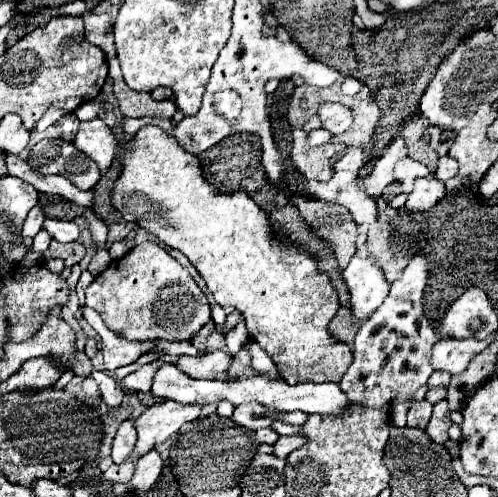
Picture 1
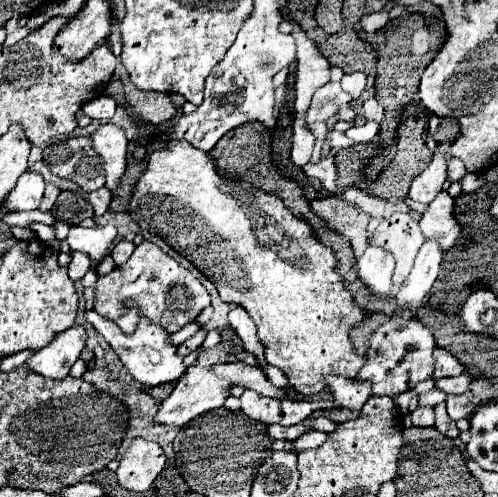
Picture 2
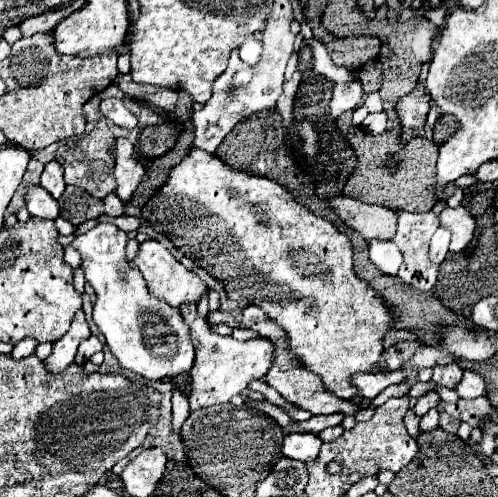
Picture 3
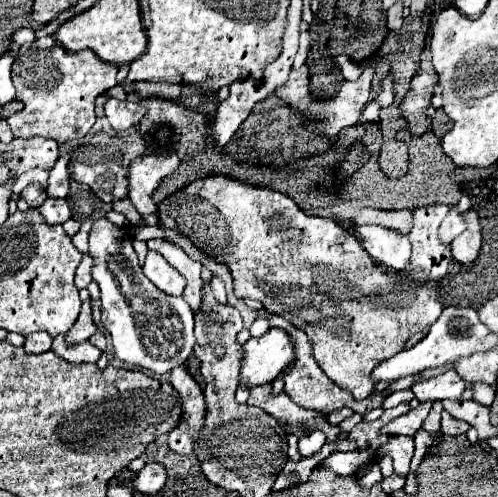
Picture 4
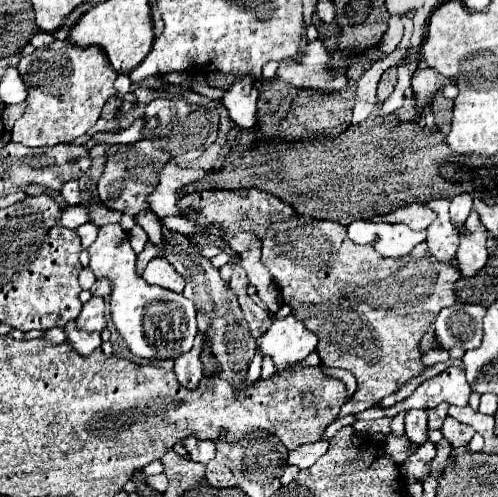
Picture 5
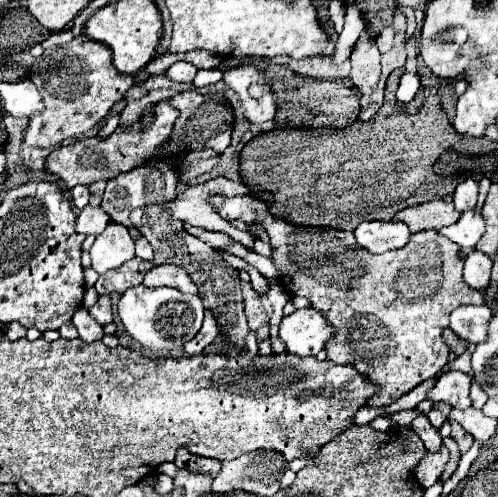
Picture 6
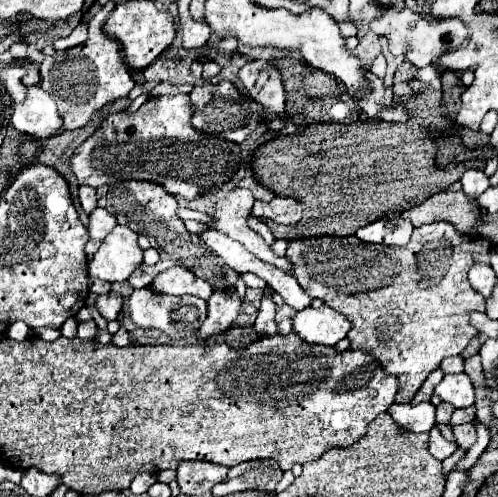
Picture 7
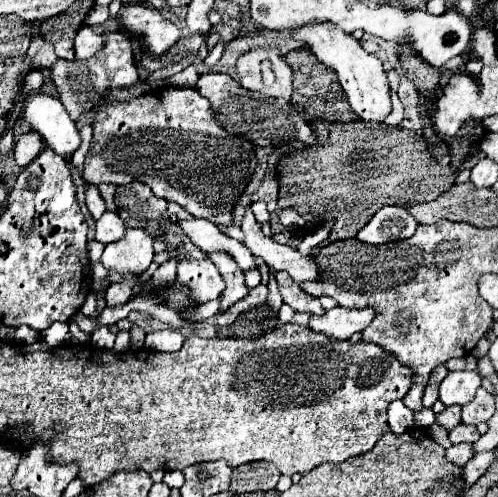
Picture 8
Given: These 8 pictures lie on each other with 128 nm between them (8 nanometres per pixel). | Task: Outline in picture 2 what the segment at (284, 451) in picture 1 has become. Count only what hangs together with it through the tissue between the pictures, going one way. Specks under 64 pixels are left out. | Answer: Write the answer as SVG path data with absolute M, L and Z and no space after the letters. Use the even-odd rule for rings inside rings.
M314 430L312 432L304 432L300 438L296 438L292 442L292 452L300 452L300 450L306 450L306 448L316 448L324 440L326 440L324 432L314 432Z

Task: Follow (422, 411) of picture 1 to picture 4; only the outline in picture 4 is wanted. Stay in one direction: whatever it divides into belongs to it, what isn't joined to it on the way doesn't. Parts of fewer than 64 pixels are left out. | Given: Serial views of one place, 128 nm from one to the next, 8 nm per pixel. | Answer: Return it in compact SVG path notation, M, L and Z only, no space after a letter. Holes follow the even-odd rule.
M434 402L428 418L422 424L422 428L426 432L430 432L430 434L438 434L440 432L440 412L442 412L442 402Z

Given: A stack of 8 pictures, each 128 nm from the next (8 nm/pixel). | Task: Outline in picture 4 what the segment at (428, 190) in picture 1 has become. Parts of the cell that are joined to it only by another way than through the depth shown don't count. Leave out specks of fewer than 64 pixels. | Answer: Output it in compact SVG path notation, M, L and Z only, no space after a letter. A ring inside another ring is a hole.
M468 210L462 214L466 220L466 230L454 238L452 246L452 256L454 260L462 262L462 264L470 264L476 260L478 252L480 252L480 242L482 242L482 234L480 234L480 220L478 214L474 210Z

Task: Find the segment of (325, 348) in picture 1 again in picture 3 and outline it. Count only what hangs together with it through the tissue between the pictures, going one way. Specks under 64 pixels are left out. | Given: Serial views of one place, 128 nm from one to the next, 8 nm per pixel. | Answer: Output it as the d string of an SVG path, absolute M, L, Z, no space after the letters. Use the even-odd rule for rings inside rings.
M192 148L168 170L166 182L150 196L140 216L148 220L150 226L154 224L154 232L164 234L182 254L192 258L194 264L220 280L230 300L262 308L264 314L286 332L290 352L300 366L320 376L326 392L344 400L356 396L356 388L348 384L348 376L370 372L374 360L380 360L384 350L382 338L392 320L374 290L354 276L352 244L328 220L308 212L280 184L236 172L200 148Z

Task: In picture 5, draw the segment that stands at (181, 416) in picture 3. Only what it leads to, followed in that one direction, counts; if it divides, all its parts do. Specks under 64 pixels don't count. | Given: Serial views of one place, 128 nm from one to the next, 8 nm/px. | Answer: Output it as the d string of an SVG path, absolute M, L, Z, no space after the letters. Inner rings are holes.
M202 334L196 336L194 340L194 348L190 352L186 352L184 356L174 360L174 374L178 378L178 382L188 388L188 390L196 390L200 380L202 380L202 362L200 362L200 352L202 352L202 344L204 338ZM188 436L188 438L174 444L174 452L188 458L188 460L206 464L208 460L214 458L216 448L214 448L212 440L196 440L194 436Z

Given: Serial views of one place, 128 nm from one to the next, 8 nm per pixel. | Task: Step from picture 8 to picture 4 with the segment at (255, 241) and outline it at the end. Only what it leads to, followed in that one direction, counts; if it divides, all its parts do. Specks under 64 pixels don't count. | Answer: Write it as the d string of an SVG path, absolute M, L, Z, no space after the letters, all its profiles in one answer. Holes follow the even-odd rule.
M158 150L158 152L150 152L144 156L138 156L130 162L128 166L128 200L132 202L132 206L140 212L140 214L154 214L156 212L156 204L152 202L152 192L156 190L156 184L164 178L170 176L176 168L178 168L178 156L174 150Z

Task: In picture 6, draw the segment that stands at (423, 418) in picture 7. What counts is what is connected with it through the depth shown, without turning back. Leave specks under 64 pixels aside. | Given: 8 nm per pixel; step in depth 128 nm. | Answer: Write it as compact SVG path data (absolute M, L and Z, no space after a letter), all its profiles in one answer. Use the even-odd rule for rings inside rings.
M360 408L358 412L356 412L356 418L354 418L354 422L356 422L356 426L362 426L362 424L366 424L366 422L370 422L370 420L374 420L376 416L382 416L384 412L382 412L384 408ZM410 410L410 412L398 412L398 414L384 414L384 416L390 416L398 426L406 426L410 428L410 422L412 418L416 418L420 412L418 410Z

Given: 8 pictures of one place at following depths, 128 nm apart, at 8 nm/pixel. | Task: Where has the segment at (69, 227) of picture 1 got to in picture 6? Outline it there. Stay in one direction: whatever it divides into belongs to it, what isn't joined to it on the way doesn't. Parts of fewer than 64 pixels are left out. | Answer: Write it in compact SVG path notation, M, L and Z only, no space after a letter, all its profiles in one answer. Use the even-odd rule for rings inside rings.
M108 224L106 230L96 238L90 248L92 268L98 274L104 274L112 268L120 268L126 260L134 258L134 240L128 234L128 228L122 224ZM128 288L118 302L118 314L126 332L148 352L170 352L190 342L204 318L202 302L196 294L182 294L172 288Z

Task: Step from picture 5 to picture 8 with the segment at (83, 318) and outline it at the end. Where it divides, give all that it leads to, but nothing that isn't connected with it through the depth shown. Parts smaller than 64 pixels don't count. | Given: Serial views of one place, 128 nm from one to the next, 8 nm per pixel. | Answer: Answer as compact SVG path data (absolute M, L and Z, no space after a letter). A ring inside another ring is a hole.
M132 276L132 278L124 278L124 280L118 282L118 284L110 284L110 286L106 288L106 294L104 294L106 306L110 306L110 308L114 308L114 306L124 306L124 304L130 300L130 296L132 296L132 284L134 284L136 280L138 280L138 278Z

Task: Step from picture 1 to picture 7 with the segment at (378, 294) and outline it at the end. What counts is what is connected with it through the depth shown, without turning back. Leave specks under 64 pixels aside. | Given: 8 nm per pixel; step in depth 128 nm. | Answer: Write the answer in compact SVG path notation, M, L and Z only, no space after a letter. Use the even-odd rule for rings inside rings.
M400 214L384 216L384 220L376 220L364 228L358 228L356 236L362 242L384 244L384 246L404 246L410 240L414 226L402 218Z

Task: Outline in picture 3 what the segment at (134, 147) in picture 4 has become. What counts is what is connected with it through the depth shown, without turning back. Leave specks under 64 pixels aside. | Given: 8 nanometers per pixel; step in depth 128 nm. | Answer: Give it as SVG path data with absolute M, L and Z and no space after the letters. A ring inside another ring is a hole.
M100 120L88 136L82 136L76 142L62 144L56 150L56 162L60 162L60 166L64 168L66 184L78 186L78 188L90 192L94 198L100 198L100 200L106 194L114 192L116 190L116 180L112 176L112 164L114 164L114 160L112 160L112 140L114 140L114 136L108 130L106 122Z

